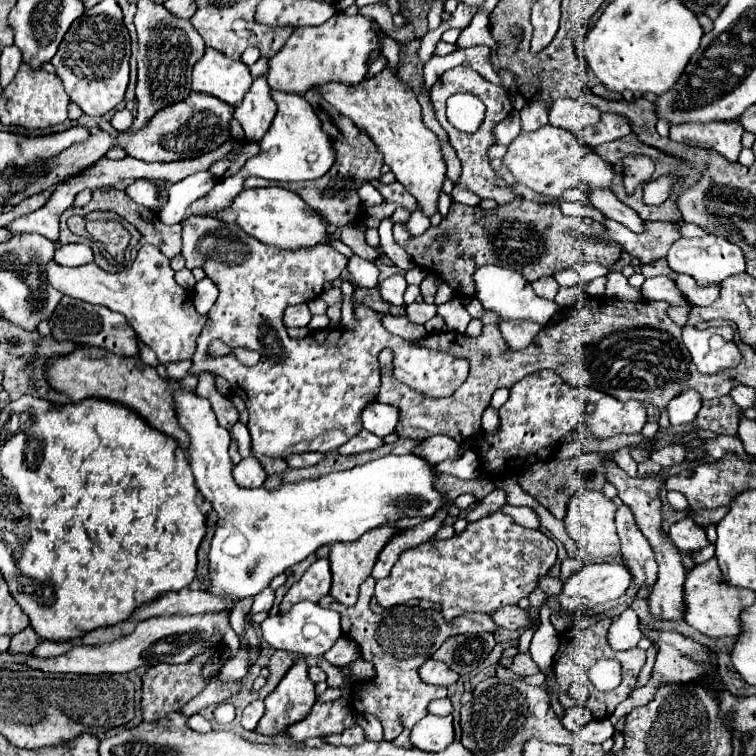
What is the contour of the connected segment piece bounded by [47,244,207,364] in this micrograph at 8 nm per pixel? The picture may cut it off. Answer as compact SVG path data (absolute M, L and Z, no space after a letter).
M151 244L141 246L135 258L135 266L119 274L109 274L95 262L75 268L51 262L47 266L47 272L51 286L57 288L61 294L75 300L85 300L89 304L107 306L113 312L121 312L131 328L137 332L139 340L159 356L159 362L169 364L177 360L189 360L193 356L195 340L201 334L207 318L197 314L191 296L181 286L177 286L173 278L175 272L169 266L169 258L163 256L159 248Z

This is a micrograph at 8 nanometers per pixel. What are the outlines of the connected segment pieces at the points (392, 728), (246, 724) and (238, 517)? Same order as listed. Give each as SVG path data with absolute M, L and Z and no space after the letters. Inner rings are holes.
M369 576L359 592L359 600L355 606L343 608L343 604L335 602L333 596L323 596L319 600L319 604L323 608L331 608L335 612L339 612L341 616L341 632L347 638L353 638L359 648L361 648L361 656L369 662L373 662L375 666L375 678L369 682L363 682L355 688L355 700L353 706L357 712L363 714L375 714L381 724L383 724L383 736L385 740L395 740L403 726L405 728L413 728L421 718L425 718L429 714L427 706L431 700L437 698L445 698L447 696L447 688L443 686L429 686L423 684L419 680L417 668L431 658L431 652L435 652L449 636L455 634L495 634L497 632L497 624L483 614L471 614L471 616L463 616L459 620L455 620L455 624L443 624L443 616L439 616L439 610L421 610L419 606L401 606L393 608L393 610L385 610L385 614L373 614L369 610L369 600L373 596L373 588L375 588L375 578ZM403 618L413 618L407 620L403 626Z
M255 700L255 702L251 702L251 704L243 710L241 726L243 726L245 730L255 730L255 726L257 726L257 722L261 720L263 712L265 712L265 704L263 704L263 700Z
M173 380L169 382L175 392L175 408L177 408L179 424L187 430L191 438L187 456L191 462L195 484L199 492L203 494L203 498L211 502L213 510L219 516L217 530L211 542L211 552L209 552L209 576L211 576L209 592L215 592L223 598L231 598L235 602L247 596L255 596L263 588L269 586L273 576L283 574L283 570L305 560L309 554L313 554L317 548L325 544L355 542L365 532L379 528L383 524L395 522L405 516L433 516L443 504L443 496L433 486L435 482L433 466L429 466L423 458L415 454L405 454L405 456L391 454L391 456L367 462L363 466L355 466L351 470L331 472L319 478L299 480L295 484L283 484L275 490L267 490L263 486L261 488L243 488L233 480L233 474L231 474L233 470L233 462L229 458L231 436L225 428L217 424L209 400L195 396L195 392L183 390Z

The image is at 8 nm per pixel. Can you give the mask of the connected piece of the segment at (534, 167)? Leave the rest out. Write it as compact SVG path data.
M551 124L541 126L539 130L529 134L521 132L521 136L517 136L509 144L503 162L519 184L525 184L535 192L543 192L555 198L559 198L561 192L569 188L579 188L583 192L589 188L609 188L613 180L611 166L603 164L603 160L599 160L599 156L595 156L591 148L583 148L575 140L573 132L555 128Z

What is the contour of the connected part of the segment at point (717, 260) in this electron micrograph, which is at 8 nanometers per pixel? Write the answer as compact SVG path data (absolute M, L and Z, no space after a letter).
M711 234L703 236L703 238L681 238L681 240L677 240L669 248L667 262L669 262L669 268L673 272L691 276L697 282L697 286L701 286L701 288L719 286L725 278L745 272L745 256L743 256L741 248L731 244L729 240L721 238L721 236L711 236Z

